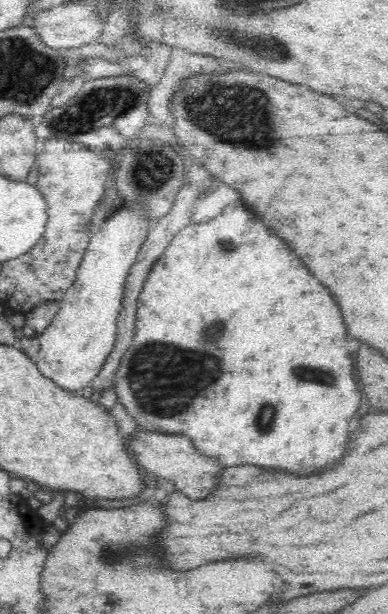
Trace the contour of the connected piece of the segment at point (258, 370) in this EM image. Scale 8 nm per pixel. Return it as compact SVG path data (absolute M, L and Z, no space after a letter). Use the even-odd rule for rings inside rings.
M243 202L229 204L215 218L190 224L173 237L143 286L135 326L135 340L129 352L125 352L121 359L113 386L117 400L123 403L138 428L187 436L193 441L197 452L217 457L217 461L223 466L255 464L263 468L281 468L299 476L311 476L333 464L343 454L349 440L349 422L361 402L361 390L353 374L353 360L343 344L347 328L341 316L341 308L337 306L329 290L315 276L311 276L309 270L305 270L305 264L293 254L293 250L275 232L271 232L267 224L261 222L261 218L255 218L255 214ZM301 370L307 370L313 376L305 378L299 374ZM323 374L331 376L331 380L323 380Z

